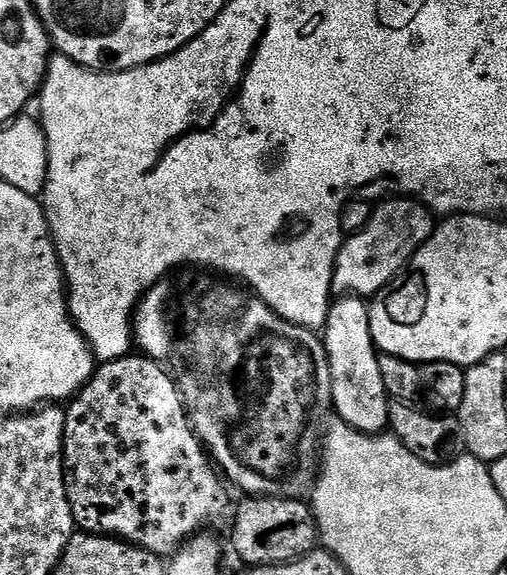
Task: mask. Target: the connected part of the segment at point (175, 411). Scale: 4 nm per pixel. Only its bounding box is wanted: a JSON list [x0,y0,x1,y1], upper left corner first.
[63,355,227,559]

